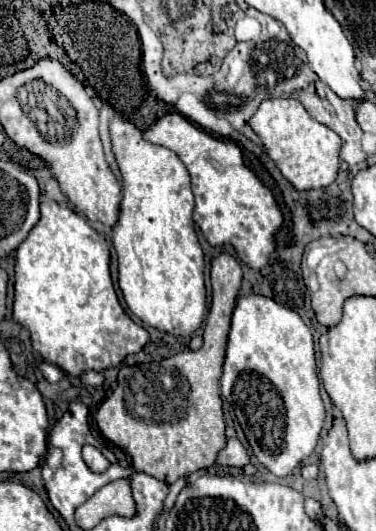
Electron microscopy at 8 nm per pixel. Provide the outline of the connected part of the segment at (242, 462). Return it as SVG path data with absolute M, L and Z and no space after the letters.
M236 437L228 439L228 445L218 453L218 465L246 467L248 463L250 463L250 453Z

